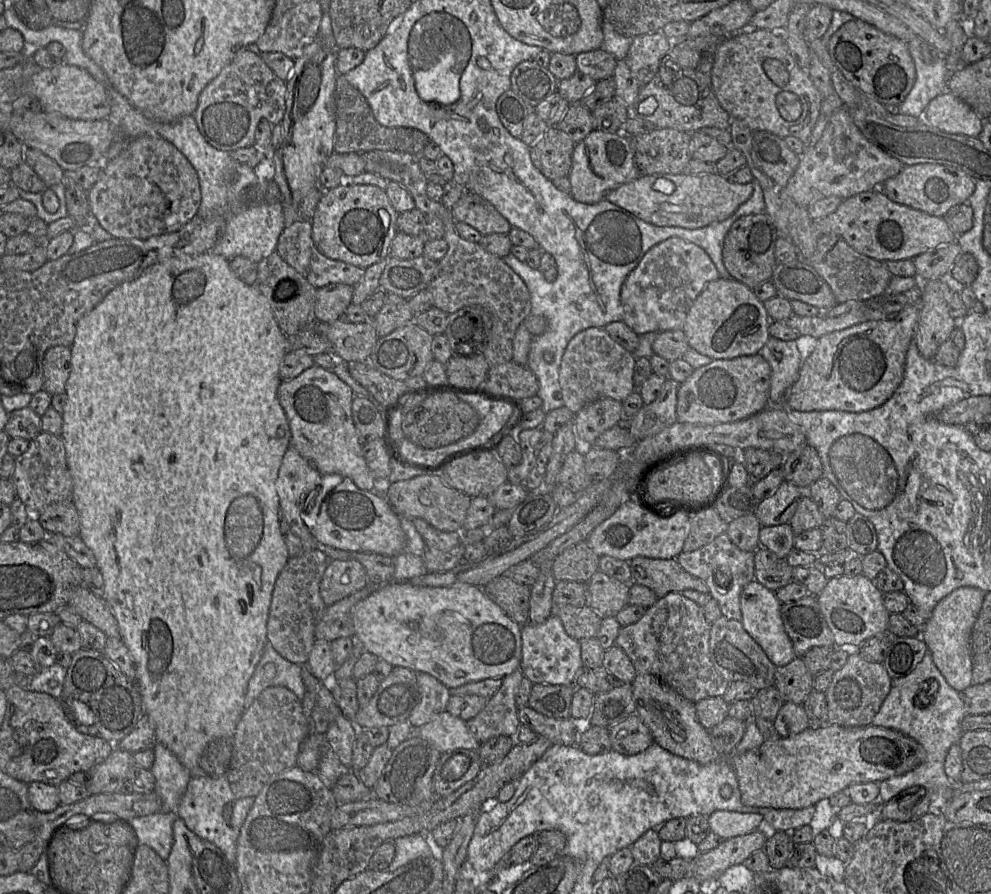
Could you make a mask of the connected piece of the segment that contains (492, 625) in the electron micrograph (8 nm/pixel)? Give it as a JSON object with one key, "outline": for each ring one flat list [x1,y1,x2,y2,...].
{"outline":[[391,581,358,602,351,616,355,637,368,652,392,666,430,674,448,688,487,678,504,678,521,665,522,626,493,602,483,588,474,585,455,583,447,587,425,587,409,581]]}

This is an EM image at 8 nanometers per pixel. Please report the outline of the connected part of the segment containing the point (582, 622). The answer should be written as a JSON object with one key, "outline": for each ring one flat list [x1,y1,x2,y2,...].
{"outline":[[564,605,557,607,555,613,561,619,566,632,578,641,597,637,604,619,587,605]]}

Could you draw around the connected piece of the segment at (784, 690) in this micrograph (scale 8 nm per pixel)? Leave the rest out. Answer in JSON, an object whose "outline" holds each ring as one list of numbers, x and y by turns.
{"outline":[[796,657,783,667,778,667,774,686,786,702,802,705,813,691,814,676,809,672,802,658]]}

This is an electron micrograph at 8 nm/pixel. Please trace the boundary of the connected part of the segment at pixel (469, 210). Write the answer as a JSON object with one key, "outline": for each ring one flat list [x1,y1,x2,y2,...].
{"outline":[[464,191,452,208,456,222,466,223,482,235,506,233,512,226,509,221,483,196,474,191]]}

